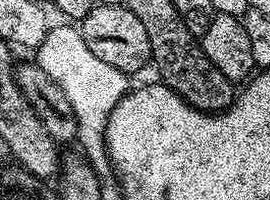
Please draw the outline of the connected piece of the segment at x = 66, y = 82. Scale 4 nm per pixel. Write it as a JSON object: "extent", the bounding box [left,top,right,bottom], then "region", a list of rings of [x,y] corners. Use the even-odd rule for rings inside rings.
{"extent":[35,23,129,177],"region":[[[69,23],[61,24],[65,25],[57,26],[56,24],[50,28],[43,43],[35,51],[35,60],[37,65],[43,68],[43,71],[54,80],[55,85],[67,95],[67,101],[76,115],[76,144],[85,151],[85,153],[83,152],[84,158],[98,176],[107,177],[112,174],[112,165],[109,162],[109,153],[105,149],[106,123],[110,117],[110,111],[114,109],[122,95],[128,92],[129,83],[127,81],[129,81],[129,77],[128,74],[119,71],[117,67],[113,67],[111,63],[96,58],[91,49],[87,47],[87,43],[83,42],[81,32],[76,26]]]}

